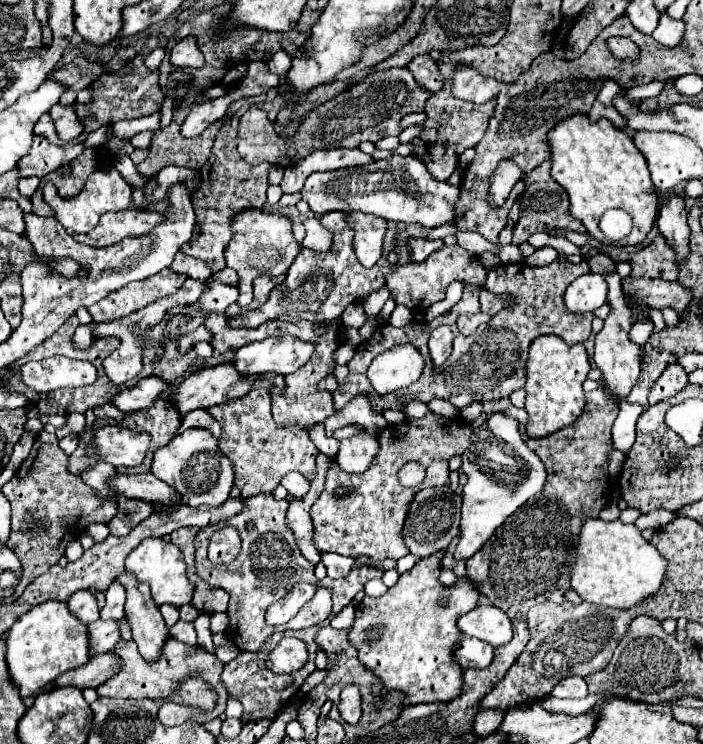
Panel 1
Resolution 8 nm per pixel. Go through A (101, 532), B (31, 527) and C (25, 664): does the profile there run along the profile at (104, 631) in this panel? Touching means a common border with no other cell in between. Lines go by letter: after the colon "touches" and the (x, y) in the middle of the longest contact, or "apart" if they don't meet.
A: apart
B: apart
C: touches (88, 638)

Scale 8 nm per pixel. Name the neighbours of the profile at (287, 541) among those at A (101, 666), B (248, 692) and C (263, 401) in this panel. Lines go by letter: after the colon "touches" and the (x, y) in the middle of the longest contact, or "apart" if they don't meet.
A: apart
B: touches (264, 641)
C: touches (257, 493)

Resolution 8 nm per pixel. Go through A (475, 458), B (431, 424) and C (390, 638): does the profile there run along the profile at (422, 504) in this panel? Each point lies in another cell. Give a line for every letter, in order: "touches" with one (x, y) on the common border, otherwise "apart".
A: touches (460, 512)
B: touches (408, 511)
C: touches (431, 554)

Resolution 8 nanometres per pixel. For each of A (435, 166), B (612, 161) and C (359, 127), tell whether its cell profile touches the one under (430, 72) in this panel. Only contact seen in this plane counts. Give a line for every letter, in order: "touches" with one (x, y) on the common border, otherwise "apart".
A: touches (438, 89)
B: apart
C: touches (417, 81)

